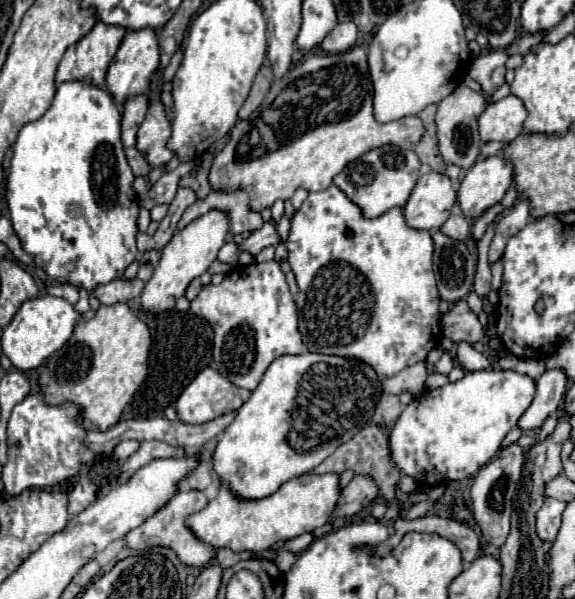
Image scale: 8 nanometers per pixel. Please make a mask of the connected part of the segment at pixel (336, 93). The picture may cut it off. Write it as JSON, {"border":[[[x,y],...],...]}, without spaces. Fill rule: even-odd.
{"border":[[[353,47],[351,51],[337,55],[313,55],[305,59],[301,65],[291,69],[287,77],[275,83],[261,107],[249,117],[249,121],[241,121],[235,125],[235,133],[231,129],[231,139],[225,149],[215,157],[209,183],[213,191],[233,191],[245,189],[249,193],[251,211],[261,213],[271,207],[277,199],[291,199],[297,189],[305,191],[325,191],[333,177],[343,171],[347,163],[361,157],[363,153],[383,147],[383,145],[413,145],[423,135],[423,123],[419,117],[399,119],[393,123],[377,123],[371,113],[371,83],[367,71],[367,57],[363,47]]]}

